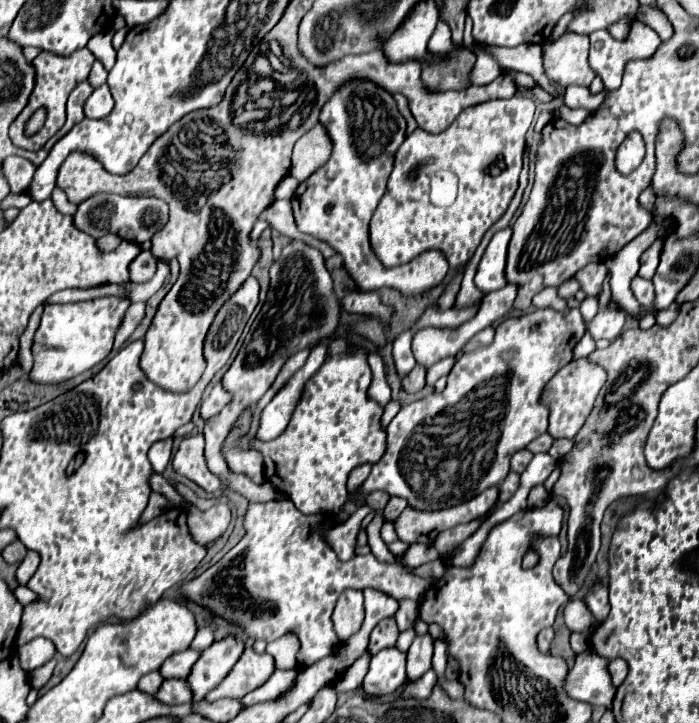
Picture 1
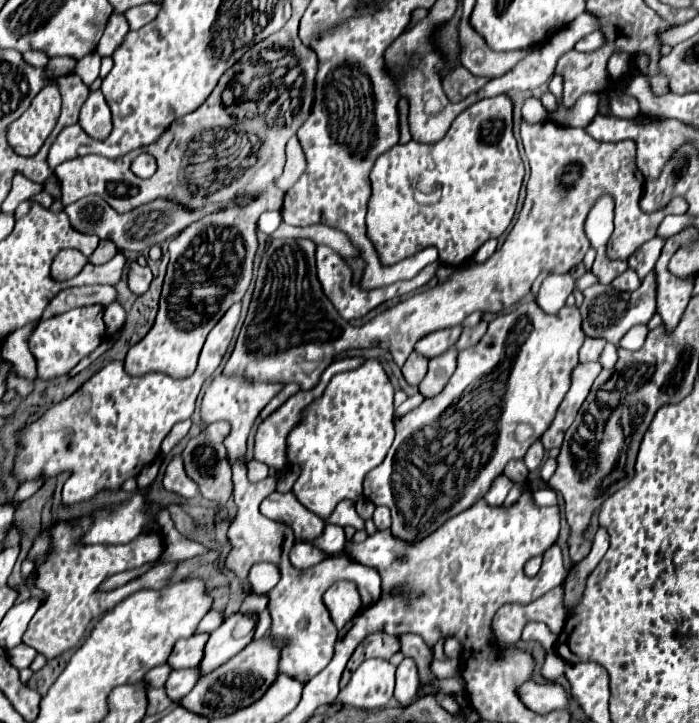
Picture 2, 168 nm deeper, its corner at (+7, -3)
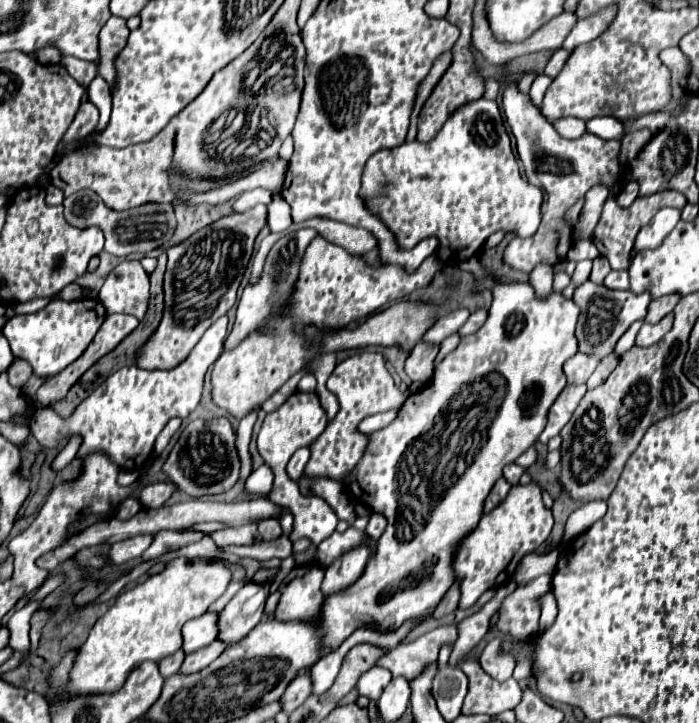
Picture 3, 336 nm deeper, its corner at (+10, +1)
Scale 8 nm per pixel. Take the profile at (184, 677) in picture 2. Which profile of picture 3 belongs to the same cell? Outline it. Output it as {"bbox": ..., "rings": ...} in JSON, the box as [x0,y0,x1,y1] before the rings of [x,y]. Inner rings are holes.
{"bbox":[178,639,226,675],"rings":[[[216,639],[216,641],[210,643],[208,647],[202,647],[202,649],[194,651],[194,653],[186,655],[186,659],[184,659],[184,663],[182,663],[182,667],[180,667],[178,673],[190,675],[190,673],[196,673],[196,671],[208,667],[224,649],[226,649],[226,643],[222,643],[222,641]]]}

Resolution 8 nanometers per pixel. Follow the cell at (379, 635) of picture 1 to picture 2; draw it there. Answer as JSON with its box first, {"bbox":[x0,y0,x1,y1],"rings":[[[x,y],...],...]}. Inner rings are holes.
{"bbox":[341,633,401,689],"rings":[[[373,633],[369,637],[365,637],[359,647],[355,649],[355,655],[349,659],[347,669],[343,671],[341,677],[341,689],[347,685],[349,677],[353,675],[353,671],[367,659],[385,659],[389,661],[397,651],[401,649],[401,643],[397,637],[391,637],[387,633]]]}

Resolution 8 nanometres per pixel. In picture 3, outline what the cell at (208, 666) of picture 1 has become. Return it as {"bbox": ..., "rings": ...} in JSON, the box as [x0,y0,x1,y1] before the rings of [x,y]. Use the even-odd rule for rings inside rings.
{"bbox":[218,585,270,643],"rings":[[[244,585],[218,617],[218,637],[222,643],[244,639],[260,621],[270,585]]]}

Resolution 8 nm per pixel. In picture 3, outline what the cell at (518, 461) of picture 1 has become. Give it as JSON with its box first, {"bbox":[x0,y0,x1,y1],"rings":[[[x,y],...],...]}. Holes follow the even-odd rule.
{"bbox":[504,463,526,485],"rings":[[[510,463],[510,465],[504,467],[504,477],[506,477],[506,481],[508,481],[510,485],[518,485],[518,479],[522,477],[524,471],[526,471],[524,467],[518,467],[516,463]]]}

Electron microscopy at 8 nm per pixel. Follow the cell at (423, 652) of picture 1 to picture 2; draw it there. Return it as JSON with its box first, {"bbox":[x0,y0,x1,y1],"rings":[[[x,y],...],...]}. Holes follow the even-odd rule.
{"bbox":[395,659,419,707],"rings":[[[403,659],[403,663],[397,667],[397,683],[395,683],[395,699],[401,707],[409,707],[413,699],[417,697],[419,683],[417,683],[417,667],[413,659]]]}

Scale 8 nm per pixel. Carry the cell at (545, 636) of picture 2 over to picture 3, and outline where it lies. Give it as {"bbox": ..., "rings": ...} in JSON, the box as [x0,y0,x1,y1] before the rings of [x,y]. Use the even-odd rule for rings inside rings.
{"bbox":[498,575,550,639],"rings":[[[542,575],[526,585],[518,585],[498,609],[498,631],[514,639],[530,639],[538,633],[538,597],[550,589],[550,575]]]}

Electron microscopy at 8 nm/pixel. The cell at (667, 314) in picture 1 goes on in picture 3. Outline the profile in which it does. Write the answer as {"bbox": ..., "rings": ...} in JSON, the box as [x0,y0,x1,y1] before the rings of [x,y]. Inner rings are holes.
{"bbox":[646,294,681,323],"rings":[[[670,294],[662,296],[658,299],[654,299],[648,307],[648,315],[646,315],[646,323],[658,323],[664,315],[668,315],[670,311],[673,311],[676,304],[681,299],[679,294]]]}

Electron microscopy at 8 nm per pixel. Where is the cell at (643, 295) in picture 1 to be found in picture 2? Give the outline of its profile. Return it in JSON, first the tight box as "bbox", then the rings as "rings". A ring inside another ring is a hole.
{"bbox":[611,269,641,291],"rings":[[[627,269],[625,273],[621,273],[619,277],[615,277],[611,281],[611,285],[619,291],[635,291],[639,287],[639,283],[641,283],[641,279],[637,277],[637,273],[633,269]]]}

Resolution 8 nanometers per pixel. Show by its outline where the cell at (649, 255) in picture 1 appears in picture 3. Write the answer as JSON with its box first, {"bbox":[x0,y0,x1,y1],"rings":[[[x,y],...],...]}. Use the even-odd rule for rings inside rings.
{"bbox":[634,209,680,251],"rings":[[[662,209],[654,215],[654,219],[642,227],[642,231],[636,237],[634,243],[634,251],[646,251],[646,249],[654,249],[660,247],[662,239],[666,239],[666,235],[676,227],[676,223],[680,221],[680,211],[678,209]]]}

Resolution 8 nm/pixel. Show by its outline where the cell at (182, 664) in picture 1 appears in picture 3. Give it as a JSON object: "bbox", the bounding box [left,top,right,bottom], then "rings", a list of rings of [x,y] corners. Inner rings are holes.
{"bbox":[182,613,218,655],"rings":[[[204,613],[202,617],[188,621],[182,627],[182,637],[184,637],[182,651],[188,655],[188,653],[198,651],[200,647],[210,645],[216,639],[216,633],[218,633],[216,621],[218,621],[216,613]]]}

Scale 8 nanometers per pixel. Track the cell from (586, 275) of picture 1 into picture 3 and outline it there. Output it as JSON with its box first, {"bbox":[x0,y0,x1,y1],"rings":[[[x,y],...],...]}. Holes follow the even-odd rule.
{"bbox":[572,279,650,359],"rings":[[[590,279],[574,289],[572,299],[580,307],[580,317],[576,327],[578,349],[584,353],[594,353],[600,359],[614,351],[616,341],[636,319],[646,317],[648,305],[650,305],[650,295],[646,295],[646,291],[642,295],[634,295],[632,291],[614,291],[614,289],[608,289],[606,285],[596,285]]]}

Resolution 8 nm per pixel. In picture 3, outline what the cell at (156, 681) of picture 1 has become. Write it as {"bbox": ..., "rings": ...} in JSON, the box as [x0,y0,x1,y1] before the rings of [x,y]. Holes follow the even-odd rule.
{"bbox":[158,649,184,679],"rings":[[[182,649],[176,651],[174,655],[168,655],[166,659],[162,659],[162,661],[158,663],[158,669],[160,669],[160,673],[164,675],[164,679],[170,677],[170,675],[174,675],[174,673],[178,673],[182,661],[184,661],[184,651],[182,651]]]}

